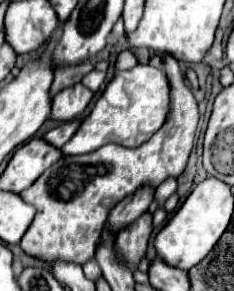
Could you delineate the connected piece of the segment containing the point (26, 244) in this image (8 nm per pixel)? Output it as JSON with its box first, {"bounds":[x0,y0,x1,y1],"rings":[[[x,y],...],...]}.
{"bounds":[19,55,199,265],"rings":[[[163,55],[163,71],[171,87],[169,115],[163,127],[143,143],[143,147],[127,149],[111,143],[85,155],[61,157],[21,193],[21,199],[37,209],[33,223],[19,241],[19,247],[27,255],[43,255],[43,259],[71,259],[71,263],[79,265],[85,263],[95,255],[103,223],[119,199],[135,193],[137,187],[145,183],[157,187],[167,177],[181,175],[193,147],[199,109],[191,89],[185,85],[179,61],[171,55]]]}

